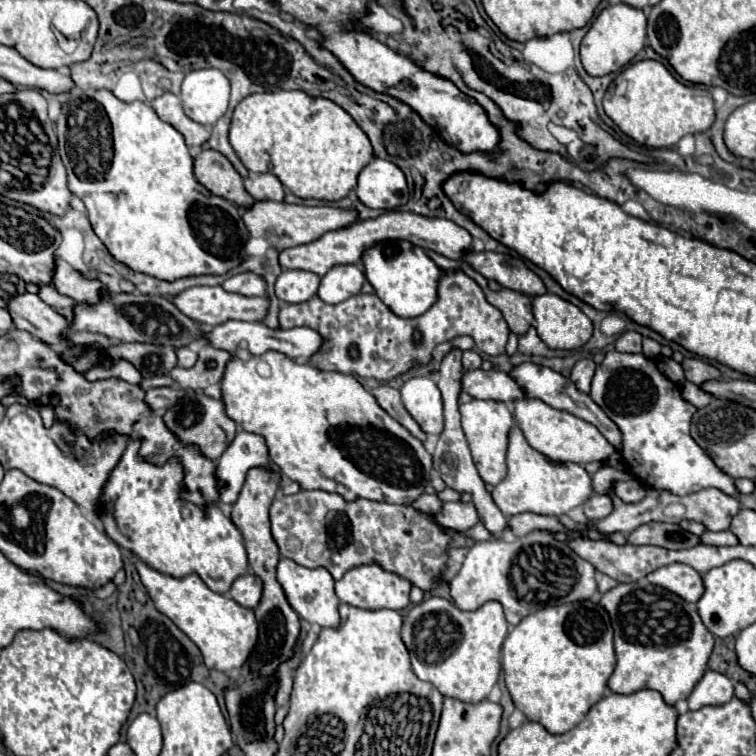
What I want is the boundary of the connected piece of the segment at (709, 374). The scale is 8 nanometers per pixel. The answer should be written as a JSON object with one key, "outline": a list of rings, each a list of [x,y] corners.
{"outline":[[[686,358],[682,362],[684,366],[684,372],[686,372],[686,378],[694,384],[704,384],[708,380],[722,380],[722,374],[718,368],[714,368],[712,364],[700,360],[700,358]]]}

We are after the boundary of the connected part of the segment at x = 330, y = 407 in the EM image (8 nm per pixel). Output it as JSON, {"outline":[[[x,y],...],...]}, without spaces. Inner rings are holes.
{"outline":[[[266,352],[248,362],[232,358],[222,378],[222,402],[226,414],[246,432],[262,434],[270,460],[284,476],[298,482],[302,490],[326,490],[340,494],[346,502],[368,498],[410,506],[430,484],[426,470],[432,468],[432,454],[402,424],[388,416],[376,398],[352,376],[340,372],[320,372],[310,364],[296,364],[280,352]],[[258,360],[270,366],[270,376],[258,374]]]}

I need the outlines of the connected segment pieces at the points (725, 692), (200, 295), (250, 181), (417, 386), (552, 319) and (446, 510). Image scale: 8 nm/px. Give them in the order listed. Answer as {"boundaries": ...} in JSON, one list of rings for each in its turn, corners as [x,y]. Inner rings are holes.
{"boundaries":[[[[708,670],[688,696],[690,710],[700,710],[704,706],[722,706],[734,698],[732,680],[724,674]]],[[[194,286],[188,288],[180,294],[176,294],[172,298],[172,304],[186,314],[188,318],[202,322],[206,326],[218,326],[224,324],[228,320],[244,320],[244,322],[260,322],[266,316],[268,310],[268,298],[260,296],[260,298],[246,298],[242,294],[230,294],[226,290],[222,290],[222,286]]],[[[274,174],[250,176],[244,180],[244,186],[254,200],[274,200],[274,202],[284,200],[284,186]]],[[[410,378],[402,390],[404,408],[410,416],[418,422],[424,434],[440,436],[444,430],[444,416],[442,416],[442,398],[440,390],[430,378]]],[[[556,294],[534,298],[534,328],[542,342],[552,350],[576,350],[592,338],[590,318],[574,304]]],[[[446,502],[440,514],[434,516],[434,520],[440,526],[456,530],[456,532],[472,530],[480,522],[478,510],[476,506],[472,506],[472,502]]]]}

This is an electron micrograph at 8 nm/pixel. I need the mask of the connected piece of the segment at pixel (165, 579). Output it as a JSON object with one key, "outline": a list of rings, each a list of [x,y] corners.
{"outline":[[[132,558],[132,562],[136,564],[142,584],[146,586],[150,598],[154,600],[154,606],[162,614],[166,614],[200,648],[204,664],[208,668],[228,672],[244,666],[244,662],[250,658],[252,650],[256,648],[258,632],[260,632],[260,626],[252,610],[236,604],[228,596],[212,592],[196,574],[176,580],[152,570],[138,558]]]}

